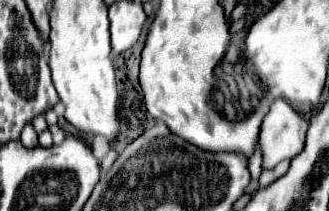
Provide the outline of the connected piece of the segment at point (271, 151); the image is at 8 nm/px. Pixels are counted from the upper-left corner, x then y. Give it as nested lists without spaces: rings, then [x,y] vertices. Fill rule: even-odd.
[[[275,99],[263,119],[257,147],[263,153],[263,169],[273,169],[283,159],[293,159],[305,145],[307,121],[285,101]]]

